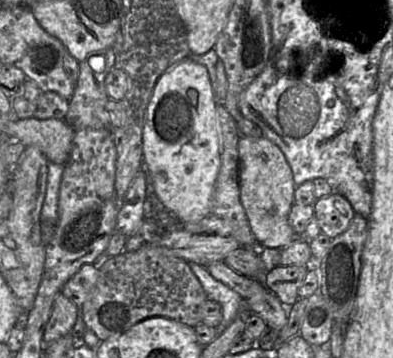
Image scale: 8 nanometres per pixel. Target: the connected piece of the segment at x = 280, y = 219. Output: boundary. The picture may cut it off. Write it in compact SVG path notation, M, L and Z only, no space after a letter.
M241 136L238 142L240 201L259 248L283 249L297 239L311 242L322 232L314 216L304 233L298 235L288 223L296 185L281 149L264 136Z

